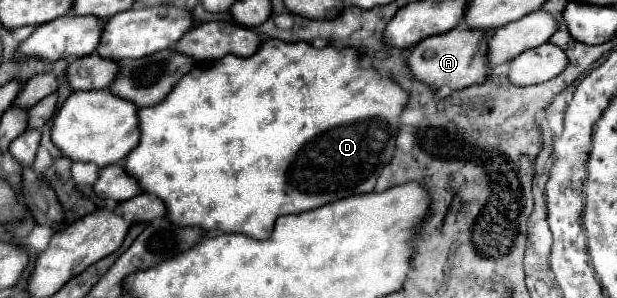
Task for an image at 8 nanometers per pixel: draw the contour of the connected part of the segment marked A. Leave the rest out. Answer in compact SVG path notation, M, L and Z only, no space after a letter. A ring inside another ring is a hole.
M456 27L448 33L426 37L412 49L408 57L408 67L418 81L424 81L432 89L440 89L442 85L448 85L450 89L464 89L470 85L480 85L490 75L490 61L488 61L490 35L492 31Z

